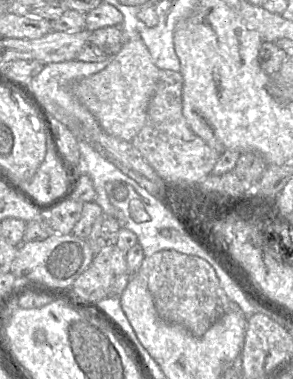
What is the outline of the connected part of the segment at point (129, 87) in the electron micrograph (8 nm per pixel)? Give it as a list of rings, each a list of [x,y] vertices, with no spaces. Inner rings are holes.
[[[141,39],[130,40],[124,42],[119,52],[103,70],[73,82],[73,94],[93,114],[104,131],[125,141],[132,141],[145,124],[148,105],[156,91],[159,77],[160,69],[153,63],[144,42]]]

